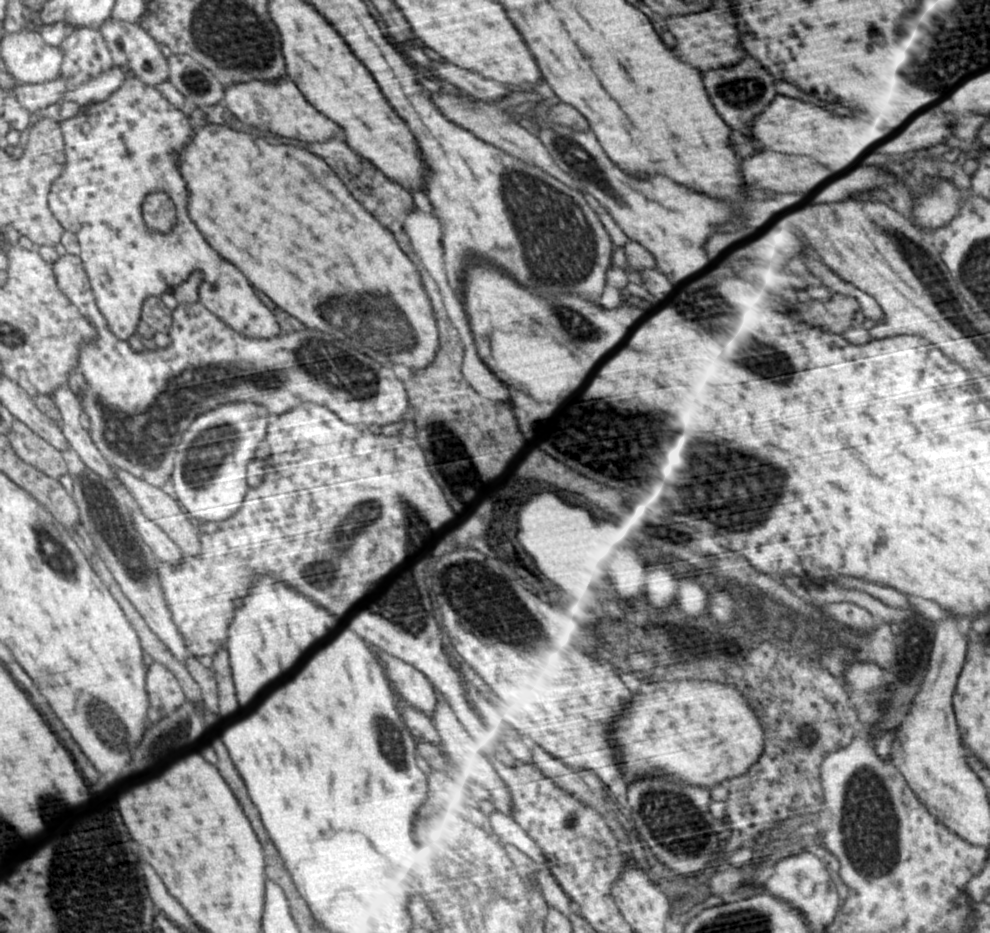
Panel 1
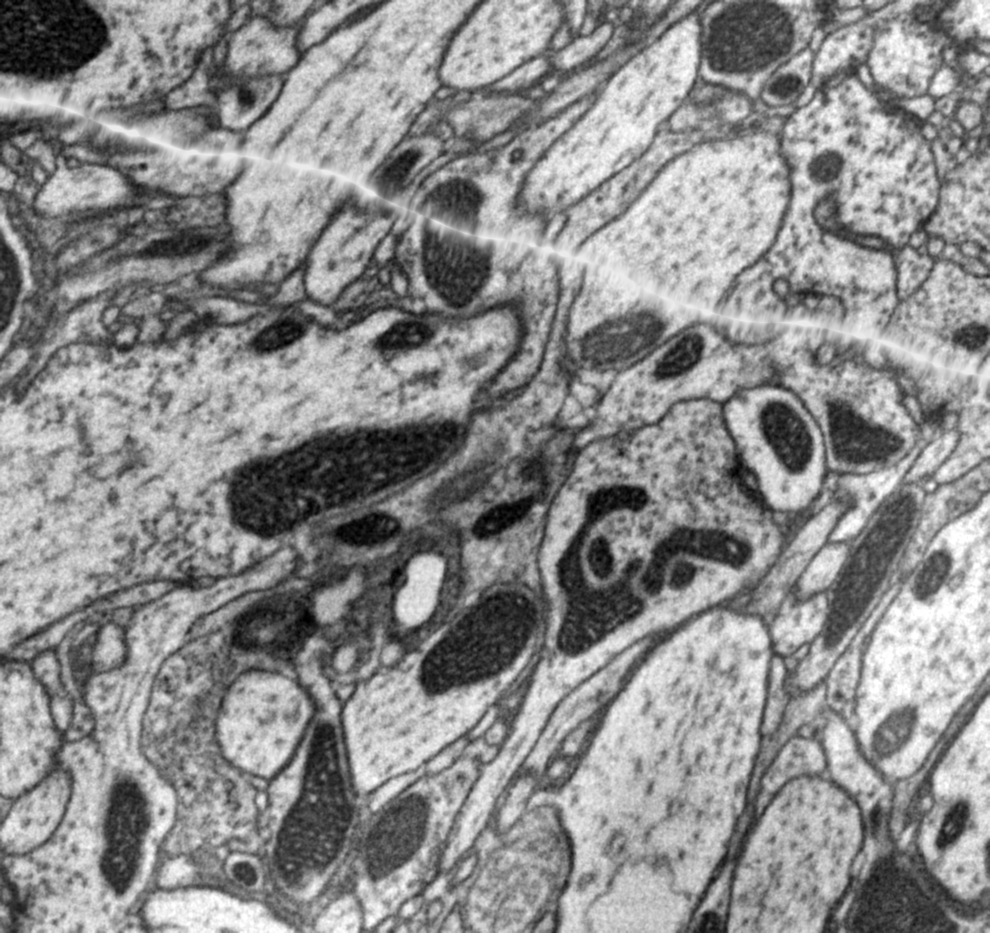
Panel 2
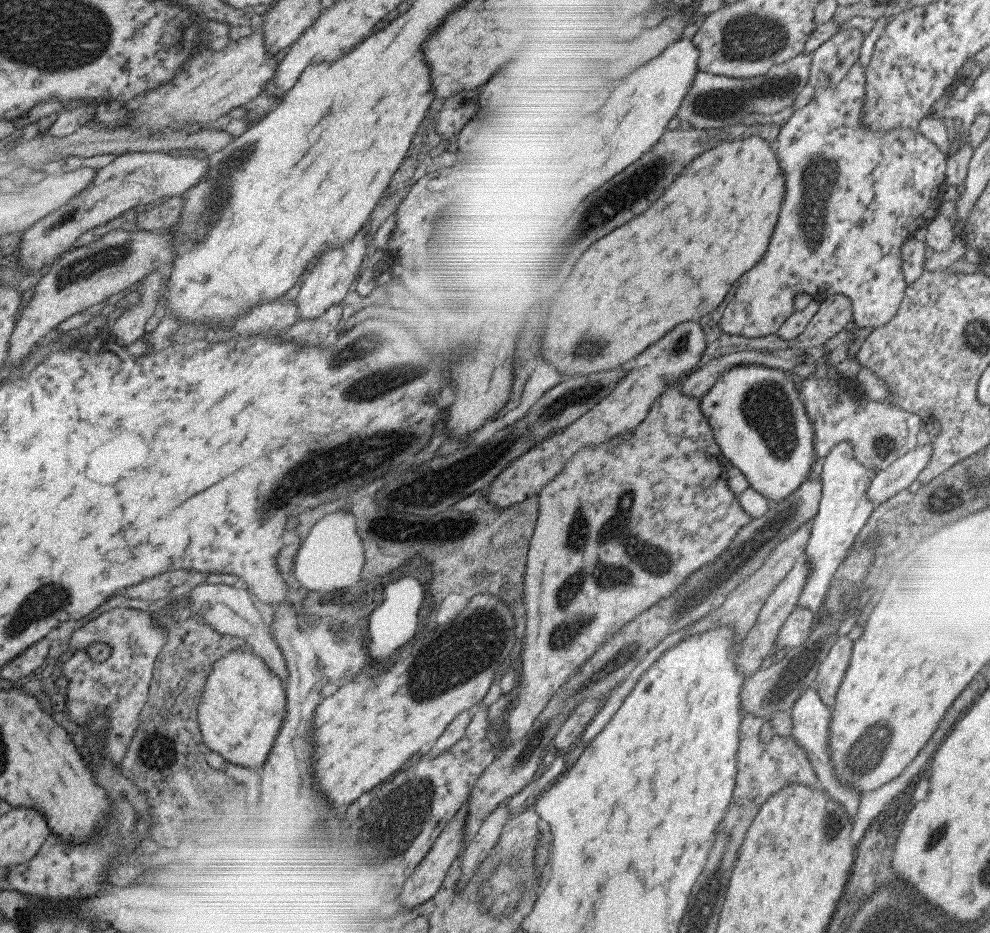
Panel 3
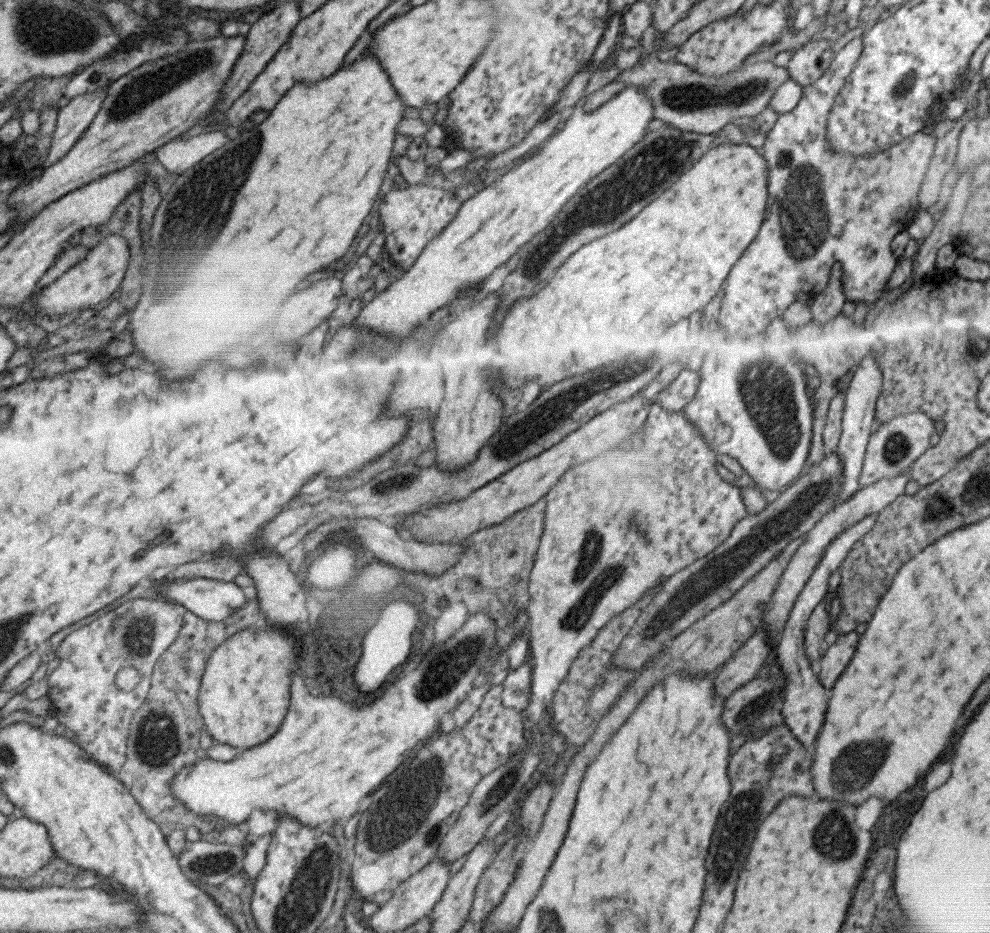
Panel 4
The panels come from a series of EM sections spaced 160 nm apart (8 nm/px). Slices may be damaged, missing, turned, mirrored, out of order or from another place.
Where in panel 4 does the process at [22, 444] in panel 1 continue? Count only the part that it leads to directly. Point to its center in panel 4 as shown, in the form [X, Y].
[935, 345]

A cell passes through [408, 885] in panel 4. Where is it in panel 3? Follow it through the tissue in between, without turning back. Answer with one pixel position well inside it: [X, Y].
[427, 877]

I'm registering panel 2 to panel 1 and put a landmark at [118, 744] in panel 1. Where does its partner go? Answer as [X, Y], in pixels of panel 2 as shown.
[899, 734]

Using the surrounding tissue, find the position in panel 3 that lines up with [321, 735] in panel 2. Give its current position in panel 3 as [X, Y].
[313, 733]

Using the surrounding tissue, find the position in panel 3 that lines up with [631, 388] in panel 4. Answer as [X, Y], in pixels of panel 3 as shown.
[624, 389]

